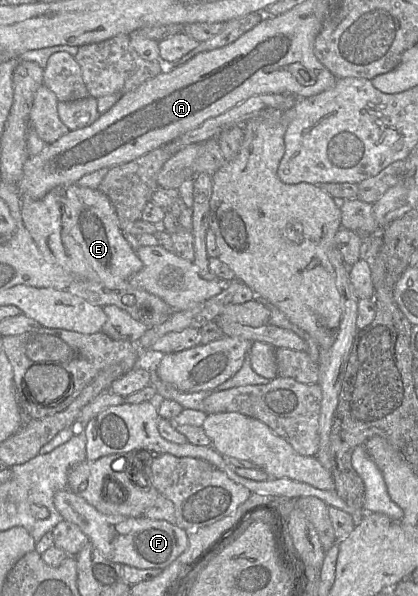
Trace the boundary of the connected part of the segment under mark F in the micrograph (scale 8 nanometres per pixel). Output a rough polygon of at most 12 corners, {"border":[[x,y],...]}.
{"border":[[69,488],[55,494],[106,559],[163,570],[188,548],[177,525],[103,514]]}

